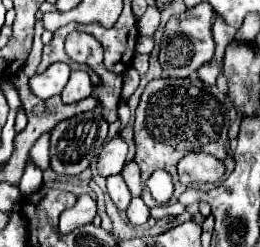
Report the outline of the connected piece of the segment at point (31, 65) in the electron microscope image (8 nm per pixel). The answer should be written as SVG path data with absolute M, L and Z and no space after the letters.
M38 21L35 25L34 32L34 47L32 47L32 51L30 51L30 57L28 57L28 61L26 61L26 65L24 65L24 73L26 73L26 77L32 77L34 73L36 73L36 69L38 69L38 65L40 65L41 56L42 56L42 39L41 36L44 32L44 27L42 21Z

